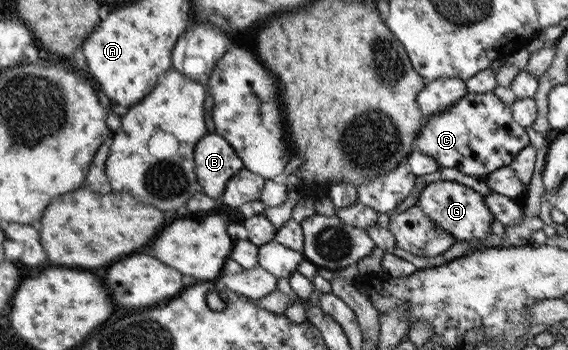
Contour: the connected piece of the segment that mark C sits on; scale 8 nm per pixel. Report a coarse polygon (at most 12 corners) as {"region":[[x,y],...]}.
{"region":[[467,92],[412,148],[484,178],[527,144],[509,106]]}

